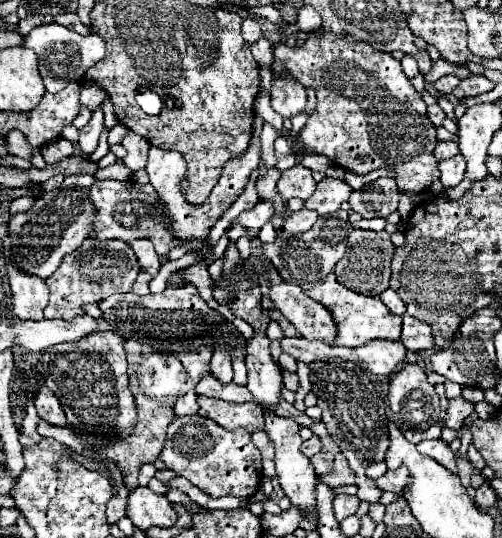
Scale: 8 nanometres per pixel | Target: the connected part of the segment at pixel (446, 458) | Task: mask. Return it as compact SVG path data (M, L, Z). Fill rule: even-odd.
M436 439L436 441L422 441L416 445L420 453L424 453L426 457L432 457L434 461L438 461L440 465L444 465L446 469L450 469L452 473L456 473L456 457L454 453L450 451L450 447L442 441L442 439Z

